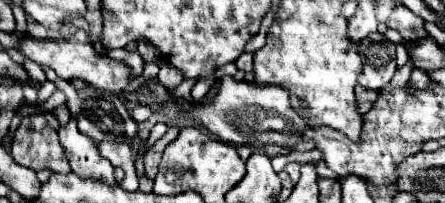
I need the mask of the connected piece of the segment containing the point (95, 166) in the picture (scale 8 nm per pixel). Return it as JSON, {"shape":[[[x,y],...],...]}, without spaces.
{"shape":[[[77,122],[59,128],[59,138],[63,142],[67,160],[71,170],[81,178],[91,178],[95,182],[105,182],[109,186],[115,184],[113,166],[105,158],[99,156],[95,142],[89,136],[83,136],[77,128]]]}

